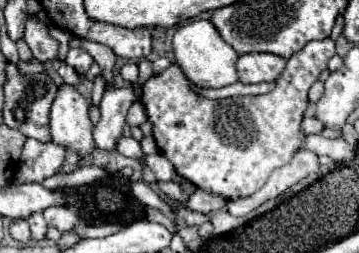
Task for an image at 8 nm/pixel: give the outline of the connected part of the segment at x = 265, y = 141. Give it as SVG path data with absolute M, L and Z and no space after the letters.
M332 39L310 41L302 51L288 59L288 67L274 81L276 85L270 93L230 99L204 99L196 95L190 89L184 73L176 65L170 65L166 71L150 77L142 89L142 105L146 109L148 121L152 123L152 135L160 153L174 165L180 177L184 177L202 191L220 195L228 201L252 195L266 183L274 169L286 165L294 157L296 149L300 149L302 141L306 139L302 131L302 119L308 107L308 89L314 81L318 81L318 75L326 69L328 59L334 53L336 49Z

